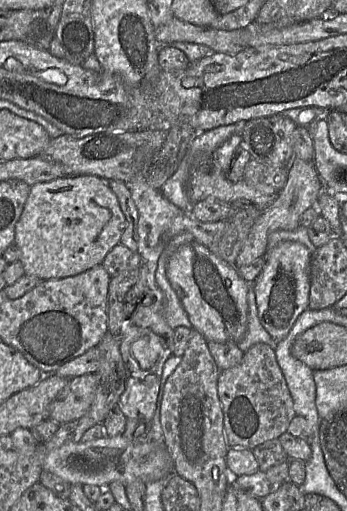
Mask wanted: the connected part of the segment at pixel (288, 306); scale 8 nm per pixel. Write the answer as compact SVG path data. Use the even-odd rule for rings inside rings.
M284 241L267 250L263 271L254 283L258 319L278 343L289 333L298 317L309 306L310 266L312 252L302 243Z

